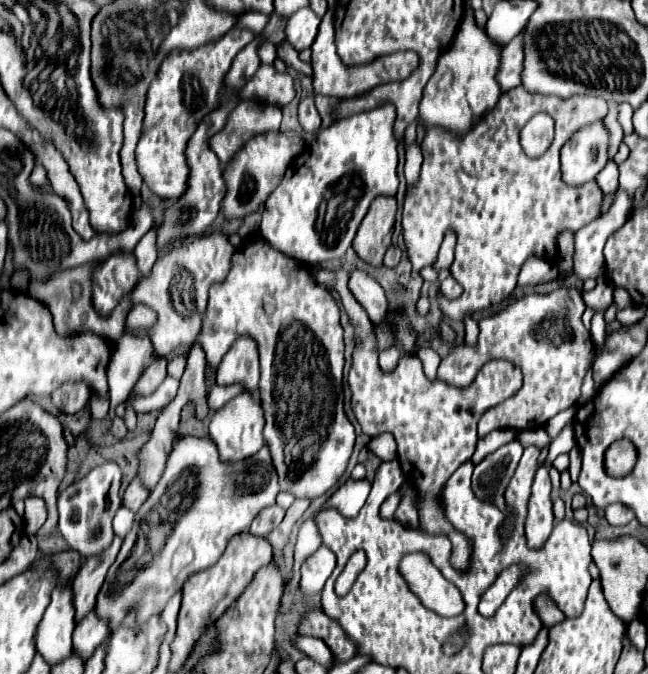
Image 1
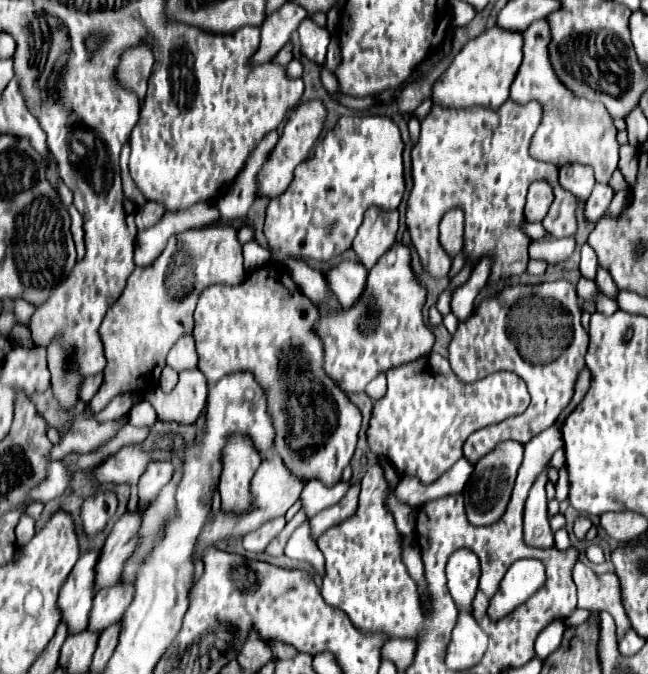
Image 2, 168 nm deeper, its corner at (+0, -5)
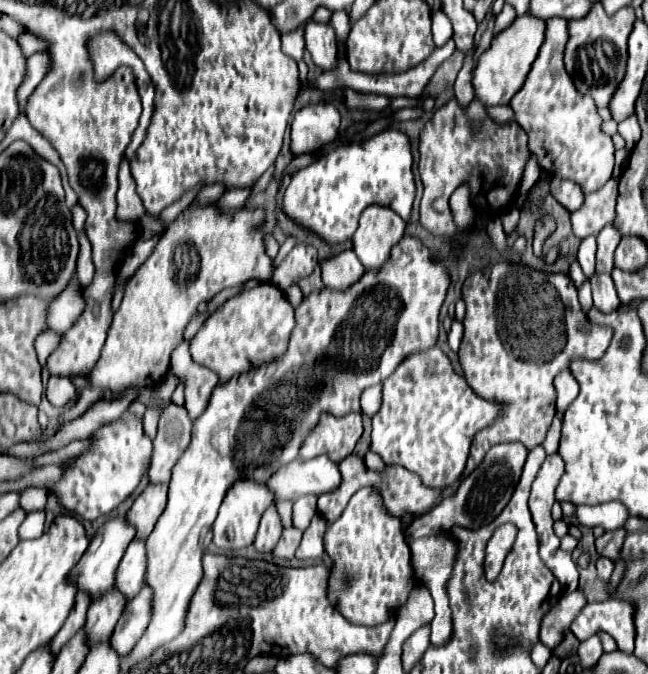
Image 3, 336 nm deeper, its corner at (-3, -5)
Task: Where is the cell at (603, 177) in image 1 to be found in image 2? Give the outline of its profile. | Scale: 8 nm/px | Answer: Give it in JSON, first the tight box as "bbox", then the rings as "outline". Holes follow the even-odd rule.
{"bbox":[584,184,614,224],"outline":[[[596,184],[590,198],[586,200],[586,206],[584,206],[584,218],[592,224],[596,224],[608,210],[610,202],[612,202],[612,196],[614,196],[614,190],[608,186],[608,184]]]}

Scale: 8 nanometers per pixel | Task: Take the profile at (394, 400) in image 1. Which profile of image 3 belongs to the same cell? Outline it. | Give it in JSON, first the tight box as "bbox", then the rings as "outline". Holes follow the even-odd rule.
{"bbox":[371,346,503,488],"outline":[[[435,346],[431,352],[423,352],[423,356],[403,360],[385,380],[383,406],[373,416],[371,450],[387,464],[401,464],[419,474],[423,484],[445,488],[461,476],[473,436],[495,424],[503,408],[503,402],[497,404],[479,398],[465,378],[455,374],[449,358]]]}

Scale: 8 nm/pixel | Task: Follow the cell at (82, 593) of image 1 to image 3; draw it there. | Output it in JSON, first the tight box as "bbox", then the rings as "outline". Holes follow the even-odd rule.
{"bbox":[127,484,167,540],"outline":[[[149,484],[127,512],[127,522],[137,530],[135,540],[145,540],[167,506],[167,484]]]}

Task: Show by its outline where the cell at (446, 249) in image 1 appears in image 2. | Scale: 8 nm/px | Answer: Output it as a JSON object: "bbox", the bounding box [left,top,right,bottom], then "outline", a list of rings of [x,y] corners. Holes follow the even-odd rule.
{"bbox":[440,210,464,256],"outline":[[[448,210],[440,222],[440,242],[450,256],[456,256],[464,246],[464,212]]]}

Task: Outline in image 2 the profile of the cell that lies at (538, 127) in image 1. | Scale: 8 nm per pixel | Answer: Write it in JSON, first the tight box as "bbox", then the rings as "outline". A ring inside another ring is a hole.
{"bbox":[510,20,618,182],"outline":[[[536,20],[524,30],[524,60],[518,70],[516,80],[510,86],[510,98],[518,104],[528,104],[536,100],[542,104],[542,120],[538,130],[532,136],[530,156],[534,160],[550,162],[554,166],[564,164],[584,164],[592,166],[596,182],[608,182],[612,172],[618,168],[618,142],[614,122],[604,108],[604,104],[596,104],[584,98],[574,96],[552,72],[548,44],[550,44],[550,24],[548,20]]]}

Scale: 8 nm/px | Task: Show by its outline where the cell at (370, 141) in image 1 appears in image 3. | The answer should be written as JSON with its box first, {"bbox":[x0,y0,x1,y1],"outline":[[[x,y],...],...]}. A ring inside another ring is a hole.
{"bbox":[283,128,415,244],"outline":[[[393,128],[367,140],[339,146],[335,152],[293,174],[283,196],[283,214],[327,244],[341,244],[349,240],[357,230],[361,212],[369,204],[389,206],[403,220],[409,220],[415,198],[411,166],[413,158],[409,138]]]}

